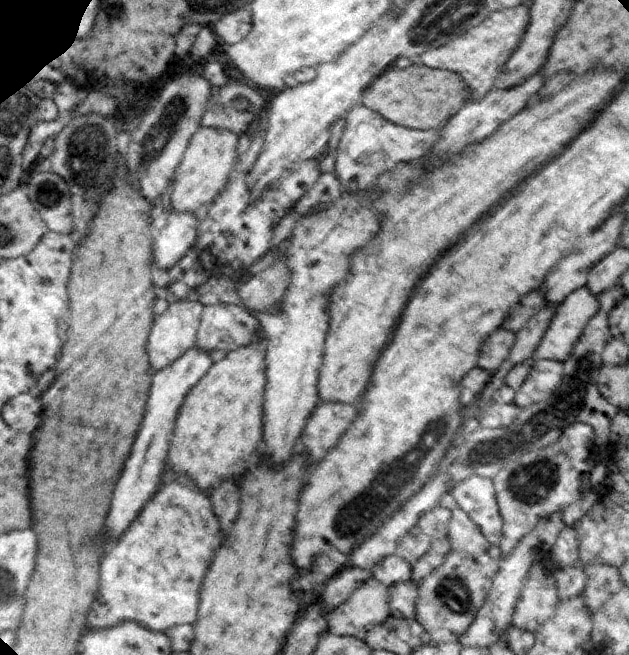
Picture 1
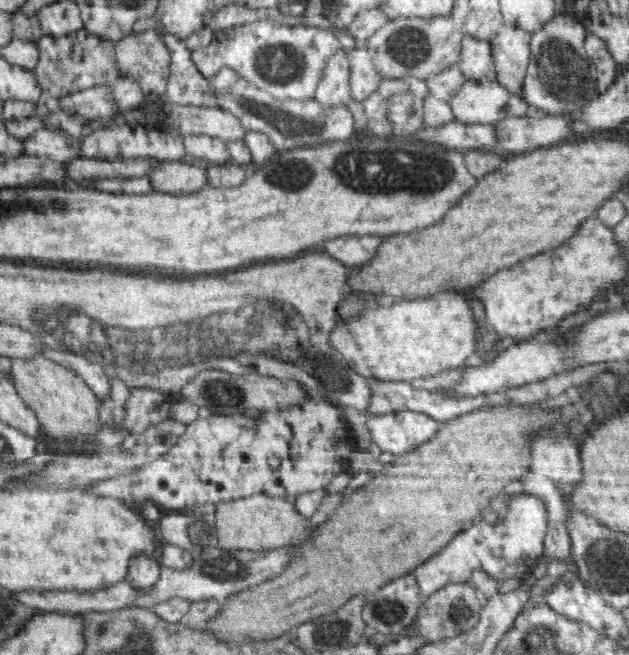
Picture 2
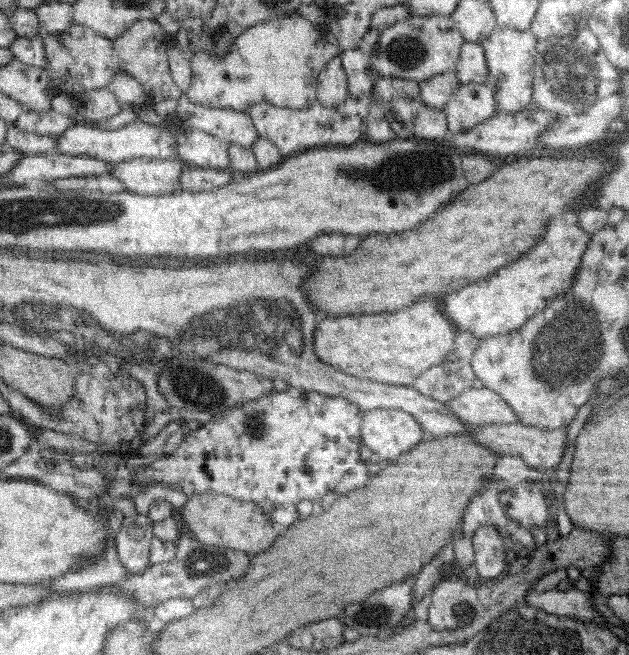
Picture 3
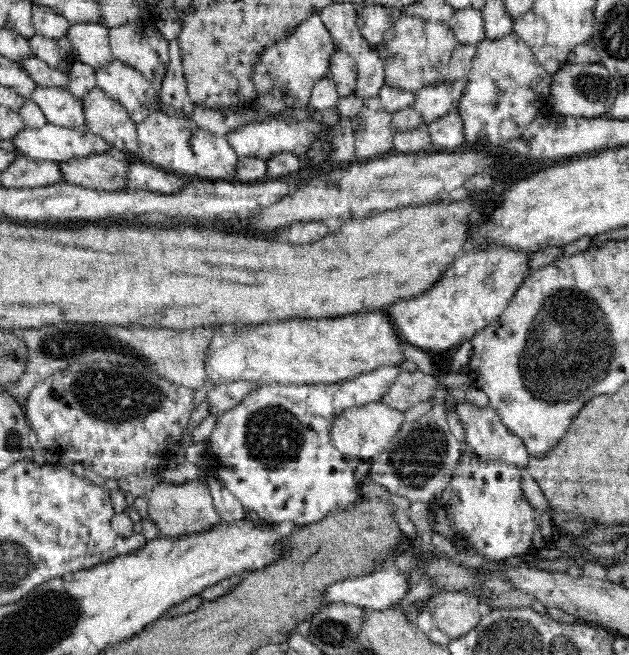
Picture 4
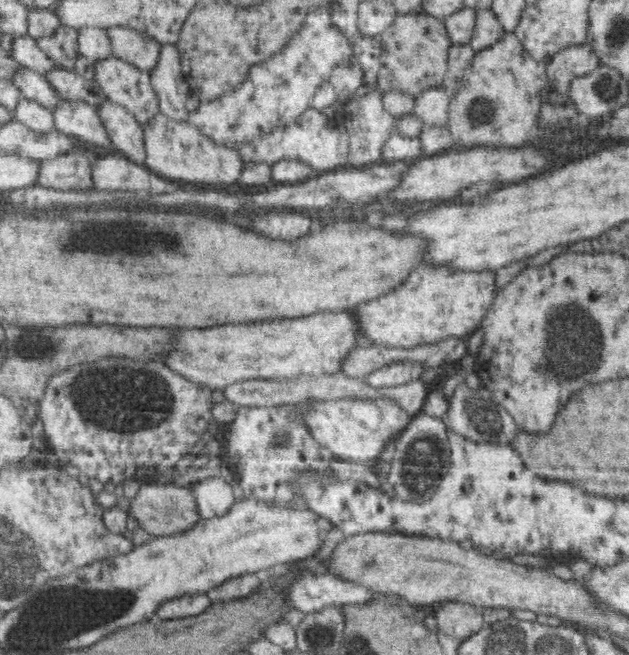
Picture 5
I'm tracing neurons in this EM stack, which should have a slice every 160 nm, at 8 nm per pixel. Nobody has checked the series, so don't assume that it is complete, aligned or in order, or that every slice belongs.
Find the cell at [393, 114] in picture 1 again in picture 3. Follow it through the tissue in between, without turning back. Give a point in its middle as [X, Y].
[50, 382]

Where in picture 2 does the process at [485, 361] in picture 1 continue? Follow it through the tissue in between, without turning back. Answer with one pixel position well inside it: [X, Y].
[172, 178]

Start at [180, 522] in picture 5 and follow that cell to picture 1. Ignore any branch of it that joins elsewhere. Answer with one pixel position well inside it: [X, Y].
[202, 172]

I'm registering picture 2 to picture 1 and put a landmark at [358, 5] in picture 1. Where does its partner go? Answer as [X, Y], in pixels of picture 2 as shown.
[50, 517]

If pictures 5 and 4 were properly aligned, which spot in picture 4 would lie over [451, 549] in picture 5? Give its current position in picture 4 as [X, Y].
[450, 549]

